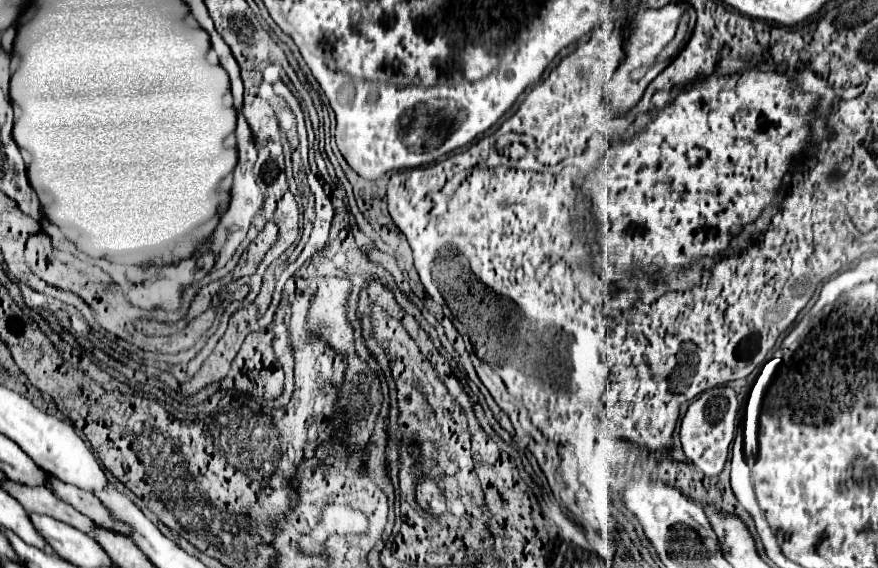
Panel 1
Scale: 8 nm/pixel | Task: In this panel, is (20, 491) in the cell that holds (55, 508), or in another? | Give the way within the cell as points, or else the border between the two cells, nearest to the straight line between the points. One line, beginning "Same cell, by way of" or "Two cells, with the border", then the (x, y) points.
Same cell, by way of (38, 499)

